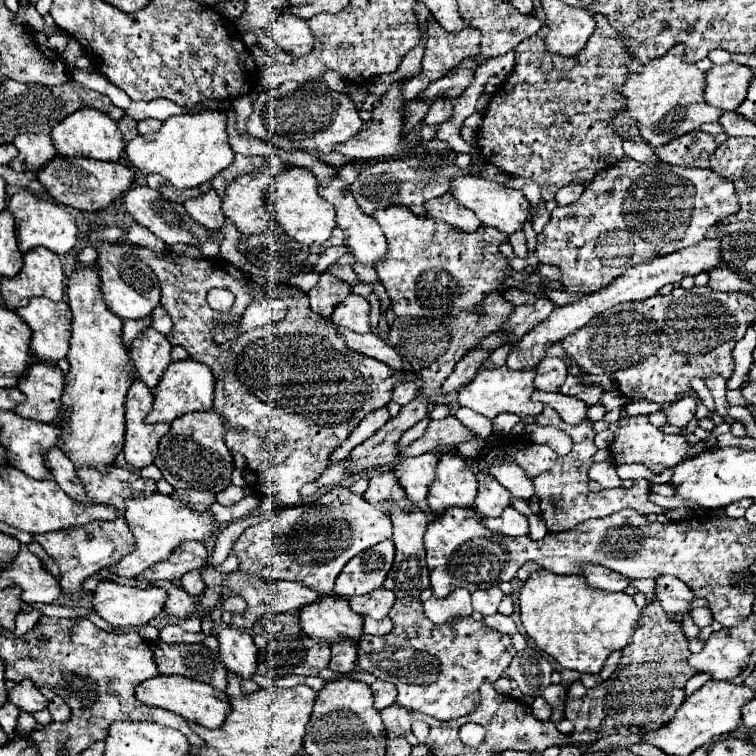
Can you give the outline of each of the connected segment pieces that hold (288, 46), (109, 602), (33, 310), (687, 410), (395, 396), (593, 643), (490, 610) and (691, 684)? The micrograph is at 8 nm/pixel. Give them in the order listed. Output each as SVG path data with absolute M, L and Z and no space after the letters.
M281 14L269 24L266 32L282 50L294 56L304 56L314 48L314 36L308 22L294 18L294 14Z
M100 580L94 590L92 606L98 616L110 622L114 628L124 628L148 624L164 610L166 600L168 592L164 588L140 590L114 580Z
M30 298L30 304L18 308L16 314L32 328L30 350L46 362L58 362L68 352L70 340L70 308L66 302L48 298Z
M684 398L672 404L662 404L660 410L666 414L668 424L684 428L692 418L694 418L694 410L696 410L696 402L692 398Z
M400 382L400 384L394 386L394 390L392 390L392 402L404 406L404 404L408 404L412 398L416 398L416 390L418 390L418 384L416 384L416 382Z
M536 570L530 574L530 578L526 580L520 592L520 618L522 618L526 634L534 640L534 644L546 654L550 654L552 658L556 658L556 662L562 668L598 674L606 658L610 656L610 652L622 650L624 646L632 642L632 636L640 620L640 610L634 598L624 592L608 594L608 592L590 588L582 576L560 576L546 570Z
M492 586L488 590L478 590L472 594L472 608L482 616L492 616L498 612L502 598L504 598L504 592L498 586Z
M696 674L686 684L685 695L690 696L696 690L700 689L708 680L711 680L708 674Z

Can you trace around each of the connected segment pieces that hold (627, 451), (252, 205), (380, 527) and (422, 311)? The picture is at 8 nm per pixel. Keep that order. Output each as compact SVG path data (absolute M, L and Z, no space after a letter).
M626 416L620 420L620 428L614 432L614 444L610 448L610 456L614 464L632 464L640 462L650 468L654 474L664 472L666 468L676 466L678 462L686 460L688 450L692 444L682 434L664 434L656 426L648 422L648 416Z
M266 156L266 166L258 168L256 174L244 174L238 176L228 188L226 188L226 200L222 202L222 210L226 218L230 218L238 230L242 230L246 236L262 232L268 228L272 214L266 210L266 190L274 184L274 176L278 176L284 170L284 160L280 156Z
M334 486L324 496L290 508L276 508L254 526L248 526L234 544L240 570L268 582L302 582L320 594L332 594L334 580L350 558L390 538L392 522L362 494L346 486Z
M402 206L378 210L372 216L378 220L388 240L386 258L380 262L376 272L378 272L380 282L386 288L388 298L392 300L392 310L396 316L438 318L444 314L460 314L462 310L472 310L478 314L482 310L482 302L486 294L506 290L504 280L508 276L504 274L504 270L510 268L510 260L500 252L500 244L508 242L508 236L502 234L500 230L480 226L476 232L458 232L438 220L414 216L410 210Z

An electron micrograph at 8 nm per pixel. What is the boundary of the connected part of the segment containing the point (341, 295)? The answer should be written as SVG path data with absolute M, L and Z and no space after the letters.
M322 274L318 284L308 292L310 296L310 308L312 312L328 318L334 308L350 294L350 288L346 282L340 282L332 274Z

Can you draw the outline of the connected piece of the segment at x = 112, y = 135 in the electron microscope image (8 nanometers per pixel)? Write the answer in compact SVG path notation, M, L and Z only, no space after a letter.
M82 108L64 118L58 126L50 132L52 142L62 156L78 156L78 158L94 158L94 160L118 160L124 150L122 132L118 130L116 122L106 118L106 114L94 110L94 108Z

